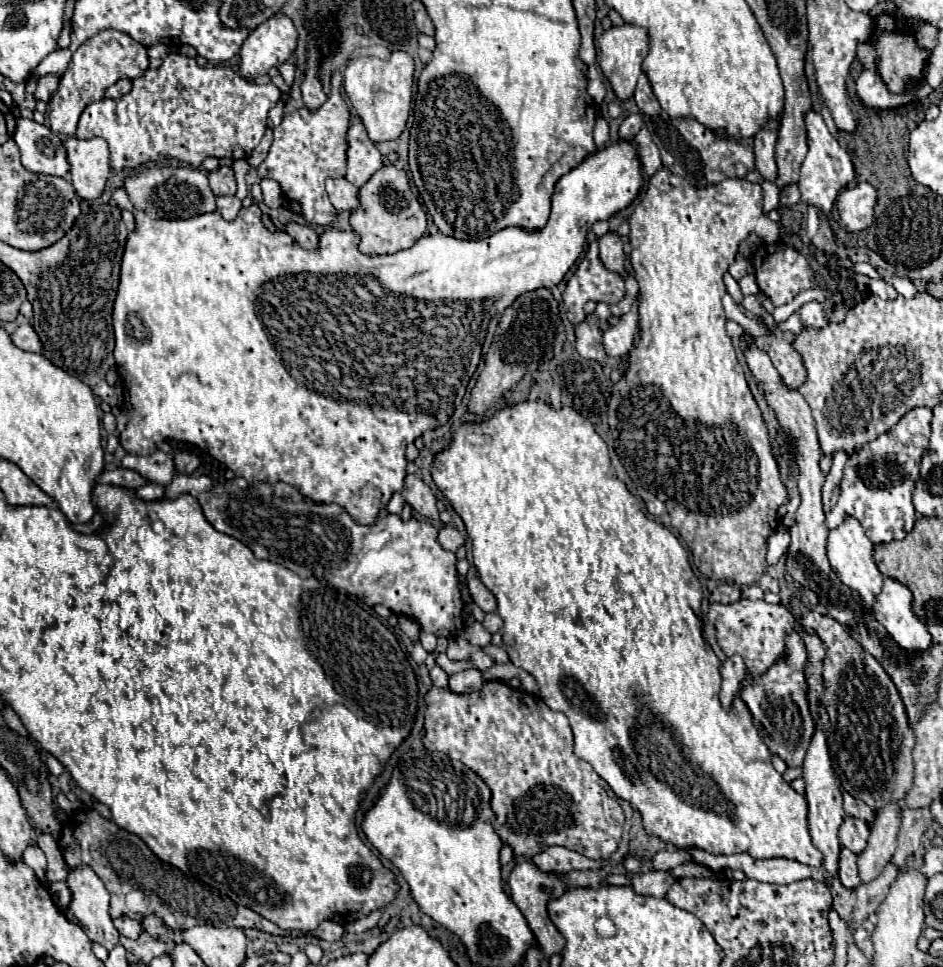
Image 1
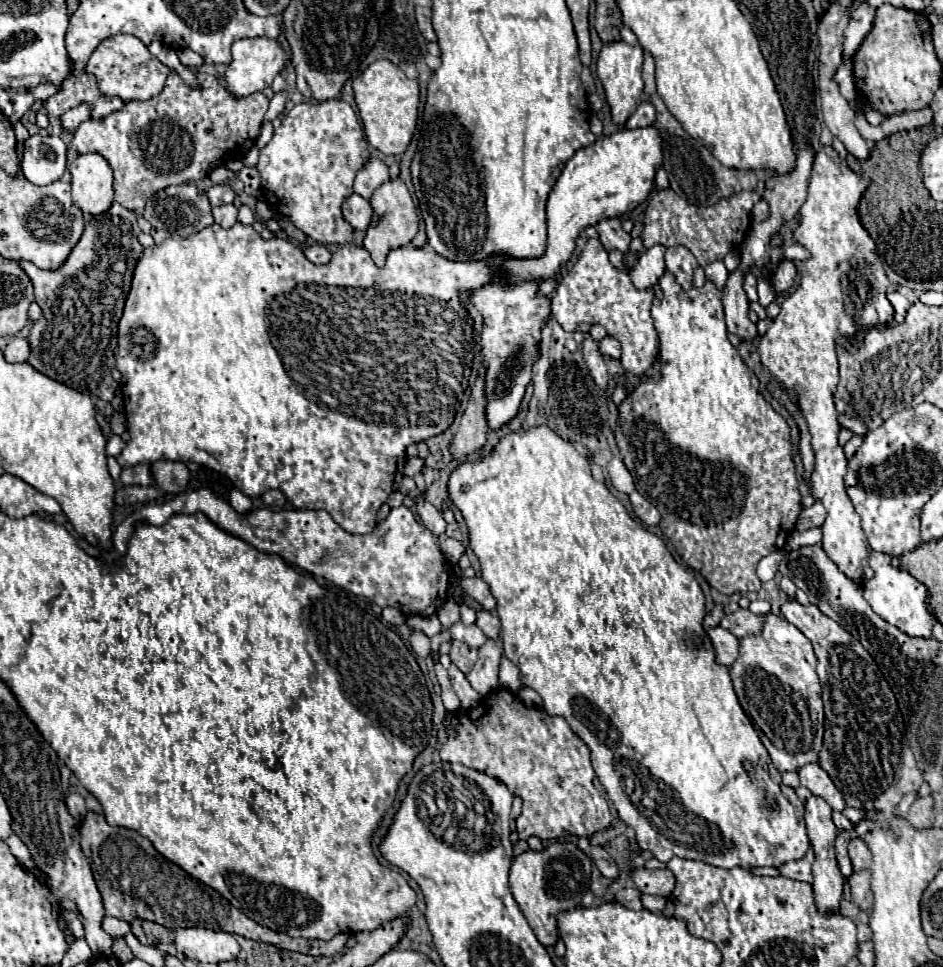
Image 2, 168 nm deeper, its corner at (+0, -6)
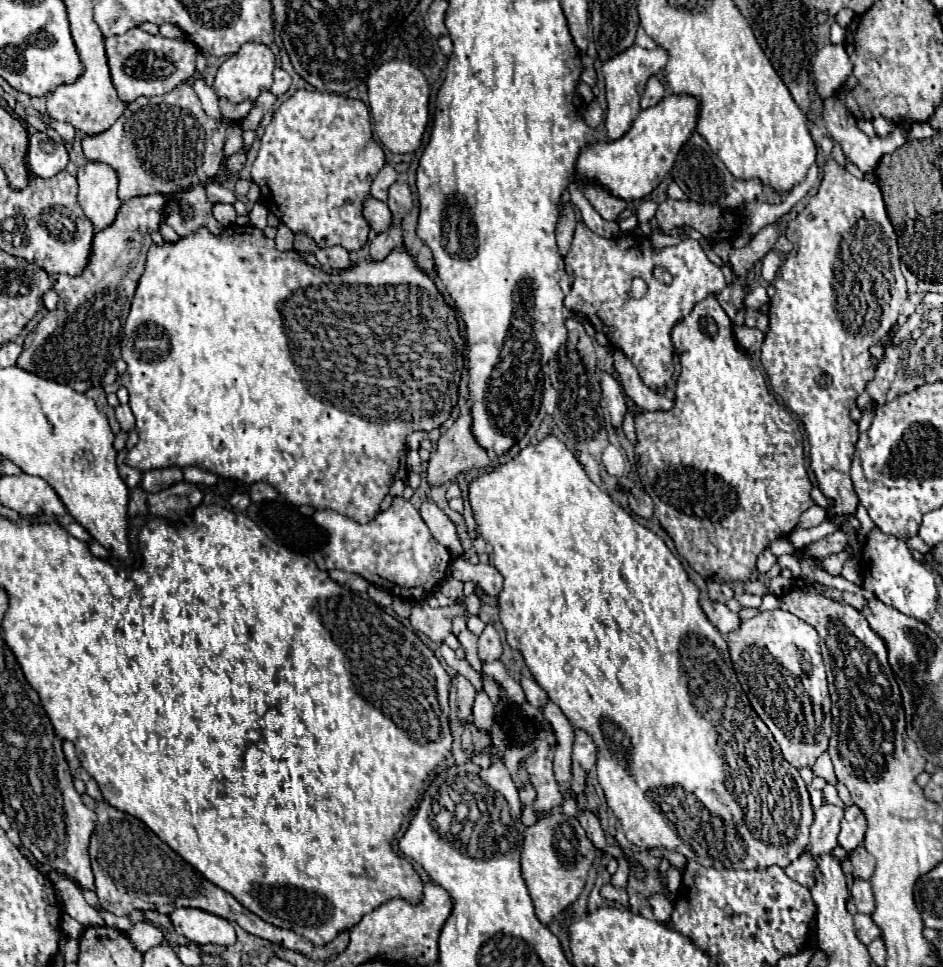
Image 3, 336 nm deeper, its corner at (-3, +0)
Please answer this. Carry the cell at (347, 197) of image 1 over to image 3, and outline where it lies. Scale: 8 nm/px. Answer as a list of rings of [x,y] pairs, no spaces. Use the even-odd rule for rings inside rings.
[[[368,196],[364,200],[362,214],[364,214],[366,222],[370,224],[370,228],[376,234],[378,232],[384,232],[384,228],[388,228],[388,224],[392,224],[392,212],[390,212],[390,208],[384,202],[380,202],[380,200],[372,198],[372,196]]]

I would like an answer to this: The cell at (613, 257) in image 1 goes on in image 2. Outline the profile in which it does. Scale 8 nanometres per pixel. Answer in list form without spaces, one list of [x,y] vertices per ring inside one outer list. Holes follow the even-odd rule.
[[[605,218],[601,222],[595,224],[597,232],[599,232],[599,240],[605,246],[605,250],[621,250],[627,252],[629,250],[629,242],[631,242],[631,234],[627,234],[621,228],[621,220],[619,218]]]

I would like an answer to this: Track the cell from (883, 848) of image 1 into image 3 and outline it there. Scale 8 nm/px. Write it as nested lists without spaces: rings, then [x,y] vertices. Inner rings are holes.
[[[856,878],[850,888],[850,894],[852,894],[852,902],[856,904],[858,912],[862,912],[862,914],[874,912],[874,896],[872,896],[872,886],[868,880]]]

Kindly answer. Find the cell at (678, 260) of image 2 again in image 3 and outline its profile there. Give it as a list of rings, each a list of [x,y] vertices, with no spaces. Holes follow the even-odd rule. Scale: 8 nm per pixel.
[[[584,224],[576,226],[572,248],[566,256],[566,270],[574,276],[574,282],[572,282],[570,294],[564,298],[564,306],[574,314],[582,314],[584,318],[590,320],[590,324],[596,330],[604,332],[608,336],[610,344],[626,354],[626,358],[638,370],[640,380],[652,390],[662,388],[672,378],[672,372],[674,372],[674,364],[672,364],[674,346],[672,346],[672,340],[670,340],[672,326],[680,318],[684,318],[694,308],[696,302],[704,300],[708,294],[718,294],[726,286],[722,270],[706,258],[700,244],[692,238],[682,240],[678,246],[662,248],[662,252],[656,254],[656,252],[652,252],[648,238],[638,238],[634,234],[616,236],[616,240],[614,238],[602,238],[602,236],[594,234],[592,230],[588,230]],[[656,266],[660,266],[660,268],[664,268],[672,274],[672,284],[670,286],[662,284],[654,278],[654,268]],[[634,276],[642,278],[648,284],[648,292],[640,300],[630,298],[630,284],[632,284]]]

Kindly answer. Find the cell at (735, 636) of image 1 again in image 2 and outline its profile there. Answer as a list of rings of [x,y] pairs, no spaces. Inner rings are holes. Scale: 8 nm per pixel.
[[[739,608],[733,614],[725,614],[721,618],[721,626],[727,628],[727,630],[731,630],[737,638],[743,638],[747,634],[757,634],[761,630],[763,616],[757,616],[757,614],[749,612],[749,610]]]

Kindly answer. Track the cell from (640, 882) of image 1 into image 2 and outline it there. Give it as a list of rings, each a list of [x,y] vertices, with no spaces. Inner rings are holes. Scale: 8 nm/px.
[[[643,894],[641,896],[643,908],[647,908],[653,914],[659,914],[665,908],[665,898],[663,896],[651,896],[651,894]]]

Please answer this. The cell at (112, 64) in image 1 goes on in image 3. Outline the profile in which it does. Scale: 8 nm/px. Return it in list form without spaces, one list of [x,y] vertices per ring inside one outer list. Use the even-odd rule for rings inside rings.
[[[132,28],[126,34],[106,38],[104,48],[106,48],[106,58],[108,58],[108,66],[110,66],[112,84],[116,86],[118,98],[124,100],[124,102],[132,102],[138,96],[156,96],[156,94],[170,92],[176,84],[188,80],[196,70],[196,64],[194,64],[196,46],[192,42],[188,42],[188,40],[170,40],[170,38],[162,38],[162,36],[150,36],[148,32],[144,32],[140,28]]]

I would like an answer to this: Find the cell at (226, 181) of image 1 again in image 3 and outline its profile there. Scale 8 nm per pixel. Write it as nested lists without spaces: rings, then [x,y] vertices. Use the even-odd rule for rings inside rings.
[[[214,180],[206,184],[206,194],[208,194],[208,200],[210,200],[212,204],[216,204],[216,202],[234,204],[234,200],[236,200],[236,194],[234,194],[232,190],[224,188],[220,182],[214,182]]]

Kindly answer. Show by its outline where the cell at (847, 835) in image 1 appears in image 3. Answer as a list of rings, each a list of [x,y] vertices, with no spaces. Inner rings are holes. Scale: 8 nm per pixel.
[[[858,846],[850,854],[850,862],[854,866],[854,876],[856,878],[862,878],[862,880],[868,880],[872,876],[872,872],[874,872],[874,866],[876,866],[874,856],[864,846]]]

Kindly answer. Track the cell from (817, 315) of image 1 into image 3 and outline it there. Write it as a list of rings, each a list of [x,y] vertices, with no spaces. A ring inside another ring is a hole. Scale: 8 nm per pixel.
[[[834,158],[824,164],[818,192],[808,200],[804,212],[788,224],[786,238],[794,244],[796,251],[787,255],[774,280],[776,294],[770,300],[770,328],[762,344],[762,366],[770,376],[772,388],[782,396],[786,406],[798,414],[808,432],[810,466],[816,474],[818,488],[832,500],[826,508],[828,518],[838,530],[842,530],[858,508],[858,496],[850,482],[858,426],[848,414],[856,404],[856,396],[874,376],[868,348],[888,336],[896,324],[902,302],[906,300],[906,282],[900,272],[896,232],[886,216],[878,184],[866,178],[854,178]]]

